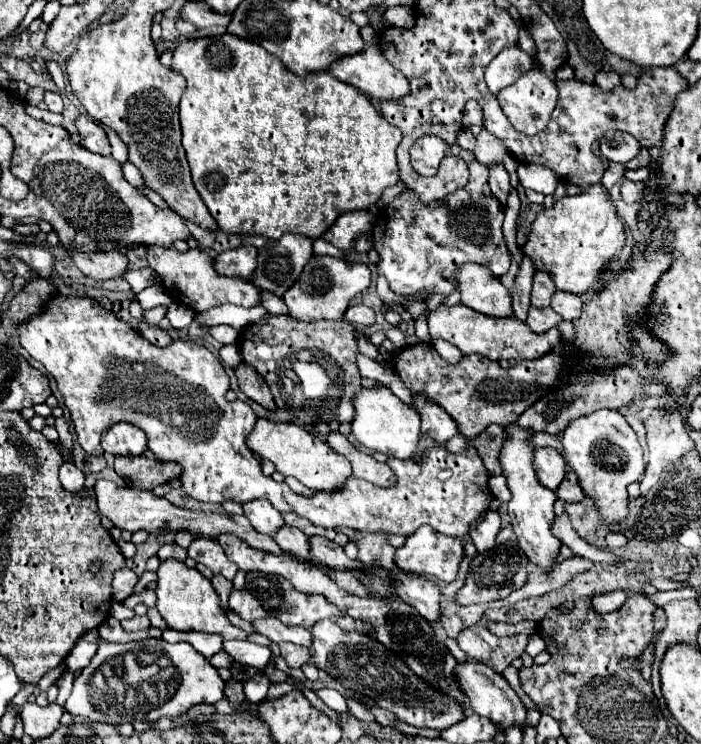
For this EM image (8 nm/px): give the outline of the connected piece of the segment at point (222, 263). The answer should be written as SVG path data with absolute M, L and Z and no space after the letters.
M237 247L215 257L215 271L227 277L241 277L249 279L253 269L257 267L257 249L255 247Z

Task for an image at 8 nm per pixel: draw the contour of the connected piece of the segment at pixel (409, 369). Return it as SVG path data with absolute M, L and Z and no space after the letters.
M413 345L397 353L395 371L411 393L427 393L431 401L441 405L457 423L463 437L473 439L483 433L491 423L511 425L535 401L547 395L553 387L561 385L563 361L569 357L565 351L551 351L541 359L525 359L509 369L489 361L481 355L465 355L459 363L447 363L433 345Z

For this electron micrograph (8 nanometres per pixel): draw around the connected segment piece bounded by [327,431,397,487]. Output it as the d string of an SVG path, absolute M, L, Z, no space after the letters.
M333 431L329 433L327 437L327 443L337 449L337 453L345 455L351 465L353 465L353 475L359 477L359 479L365 479L373 485L379 485L379 487L389 487L389 485L395 485L397 483L397 477L393 473L393 469L387 465L387 463L379 463L373 455L357 449L353 443L349 443L349 439L345 435L341 435L339 431Z

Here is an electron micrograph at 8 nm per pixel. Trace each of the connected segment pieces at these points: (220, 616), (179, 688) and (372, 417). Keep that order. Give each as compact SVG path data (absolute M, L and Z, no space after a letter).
M177 559L161 561L157 569L157 611L167 625L177 631L205 631L219 633L223 639L245 639L247 633L227 619L219 607L219 597L209 579L205 579L195 567L187 567Z
M157 639L157 645L161 645L163 655L171 661L171 667L175 667L175 691L171 698L164 704L152 708L148 713L148 722L157 721L161 717L177 717L187 713L193 705L199 703L217 703L223 697L225 681L219 677L217 669L191 645L191 643L167 643L163 639Z
M385 385L371 387L371 389L361 387L357 393L353 393L351 403L355 407L355 419L351 421L353 435L363 447L381 451L389 457L399 457L399 459L409 459L415 455L419 433L421 433L417 411L405 405L399 397L395 397L389 387Z

